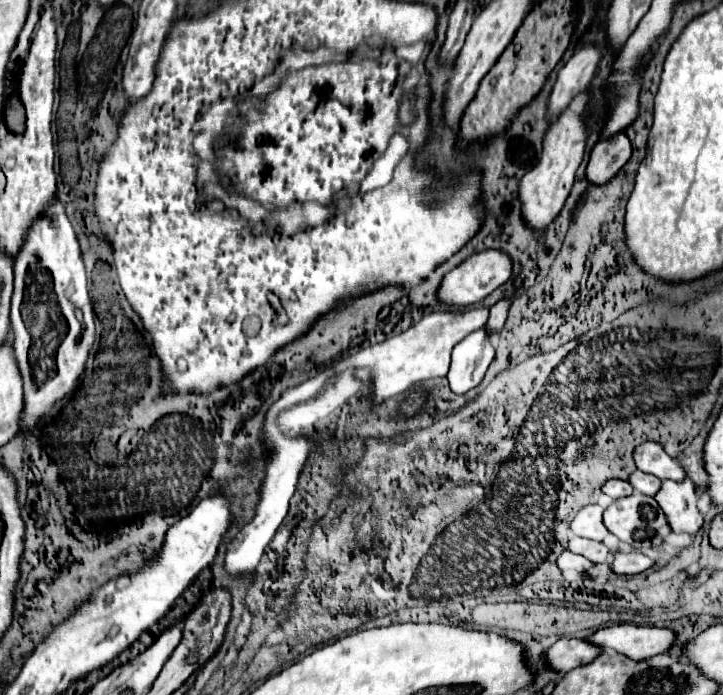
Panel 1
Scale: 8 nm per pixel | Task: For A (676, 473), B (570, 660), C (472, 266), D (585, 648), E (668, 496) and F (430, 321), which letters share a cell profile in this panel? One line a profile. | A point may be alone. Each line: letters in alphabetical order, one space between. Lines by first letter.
A
B D
C
E
F

